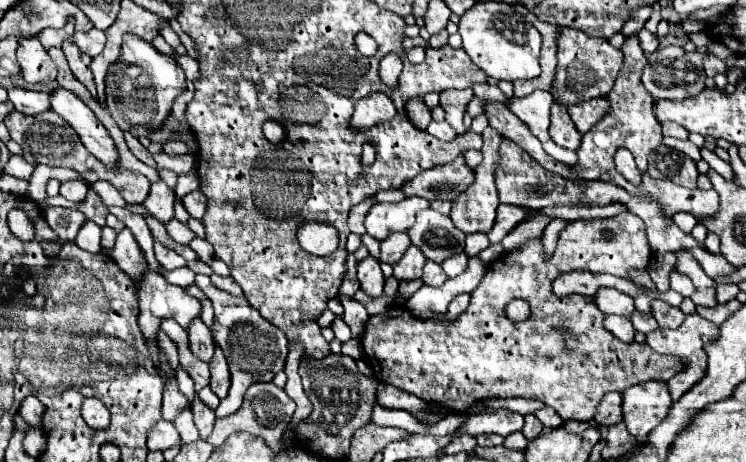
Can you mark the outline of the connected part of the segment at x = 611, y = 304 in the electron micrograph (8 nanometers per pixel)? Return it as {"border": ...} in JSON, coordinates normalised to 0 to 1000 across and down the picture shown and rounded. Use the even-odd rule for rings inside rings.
{"border":[[[804,623],[796,636],[796,658],[804,667],[807,680],[831,680],[831,684],[845,684],[845,671],[850,671],[850,649],[828,632],[826,623]]]}

